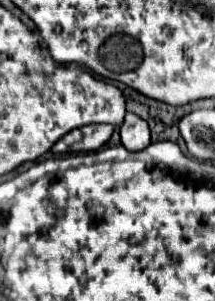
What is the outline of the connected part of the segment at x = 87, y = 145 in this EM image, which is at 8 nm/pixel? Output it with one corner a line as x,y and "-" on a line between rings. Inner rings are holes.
91,124
81,126
69,134
65,134
53,148
53,154
65,154
65,152
95,152
99,150
109,138
111,138
113,126
109,124

